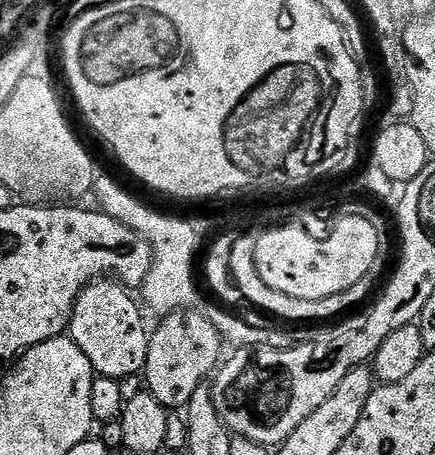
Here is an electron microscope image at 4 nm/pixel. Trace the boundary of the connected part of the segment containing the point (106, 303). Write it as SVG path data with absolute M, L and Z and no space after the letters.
M99 278L79 294L74 316L70 319L69 335L86 349L87 356L94 363L95 373L107 380L121 382L127 376L141 373L146 367L151 333L148 328L146 332L143 305L136 296L134 301L129 291L133 292L117 279Z

